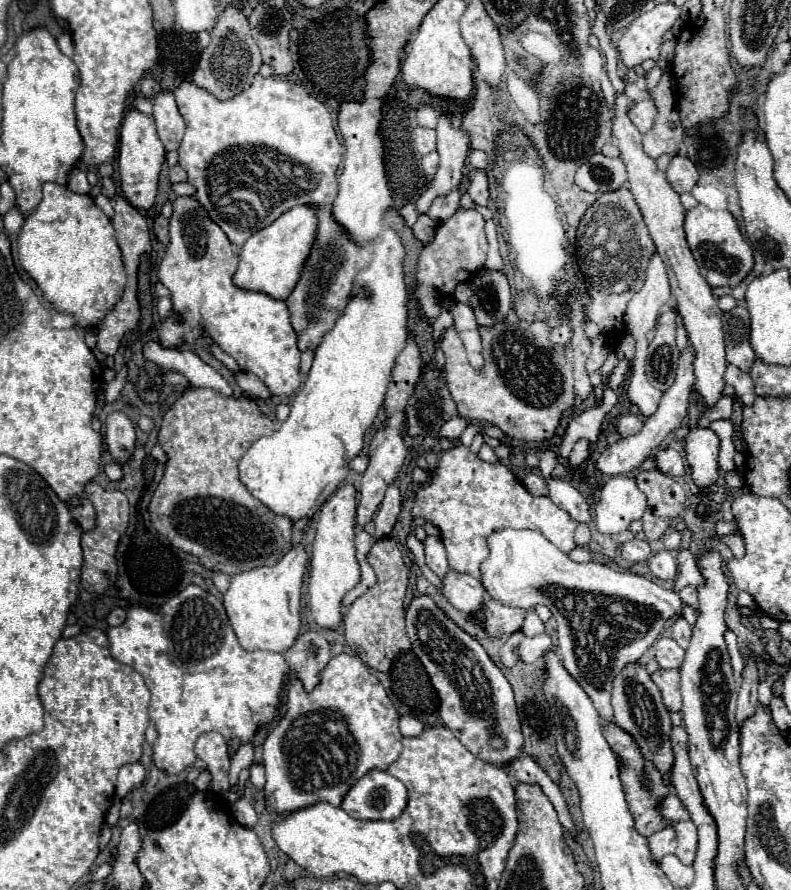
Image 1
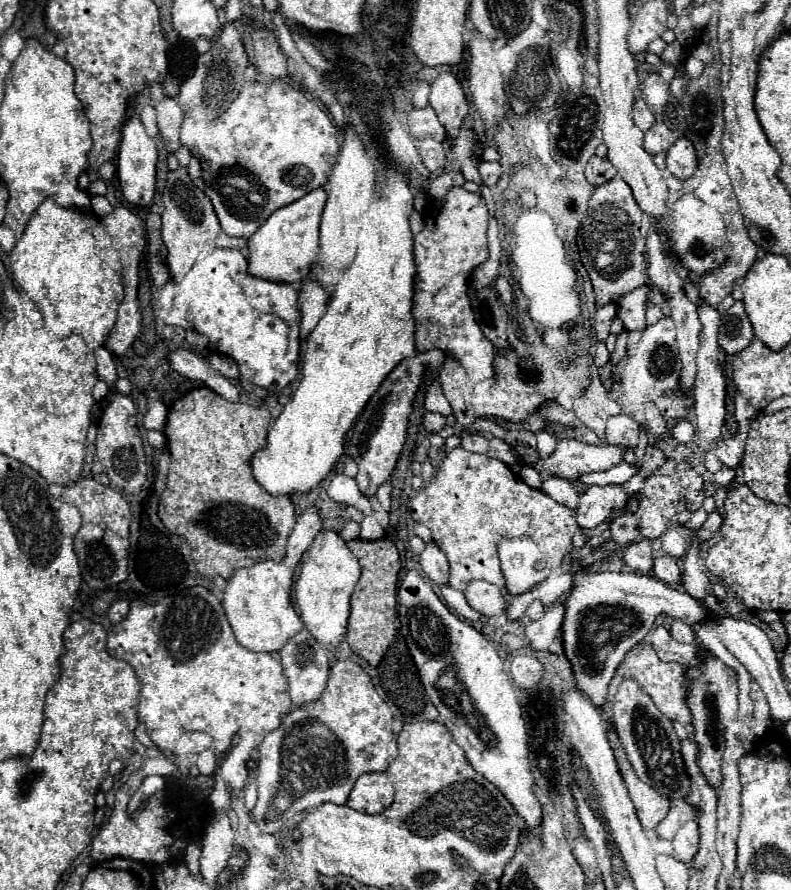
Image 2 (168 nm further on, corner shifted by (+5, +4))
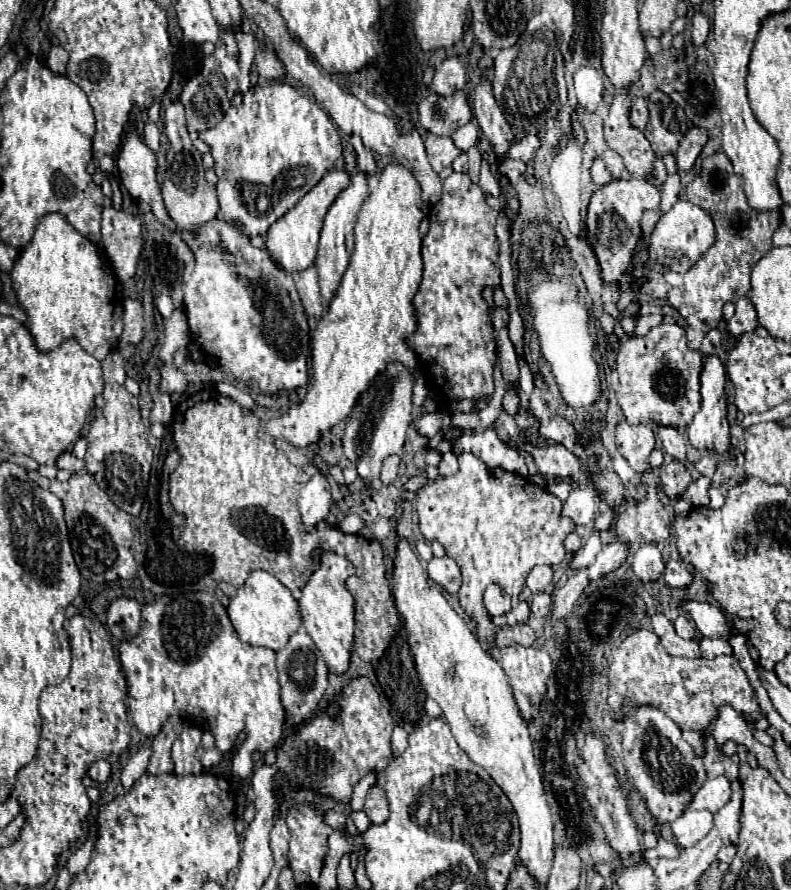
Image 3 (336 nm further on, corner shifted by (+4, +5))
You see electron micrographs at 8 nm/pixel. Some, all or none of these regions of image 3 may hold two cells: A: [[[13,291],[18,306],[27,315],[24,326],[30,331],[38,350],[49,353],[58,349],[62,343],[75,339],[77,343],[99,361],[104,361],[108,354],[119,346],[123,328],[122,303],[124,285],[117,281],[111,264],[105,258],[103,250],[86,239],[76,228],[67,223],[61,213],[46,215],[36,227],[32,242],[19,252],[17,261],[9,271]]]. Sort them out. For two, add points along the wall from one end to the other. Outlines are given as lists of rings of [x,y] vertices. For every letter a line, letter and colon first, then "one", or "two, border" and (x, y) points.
A: one

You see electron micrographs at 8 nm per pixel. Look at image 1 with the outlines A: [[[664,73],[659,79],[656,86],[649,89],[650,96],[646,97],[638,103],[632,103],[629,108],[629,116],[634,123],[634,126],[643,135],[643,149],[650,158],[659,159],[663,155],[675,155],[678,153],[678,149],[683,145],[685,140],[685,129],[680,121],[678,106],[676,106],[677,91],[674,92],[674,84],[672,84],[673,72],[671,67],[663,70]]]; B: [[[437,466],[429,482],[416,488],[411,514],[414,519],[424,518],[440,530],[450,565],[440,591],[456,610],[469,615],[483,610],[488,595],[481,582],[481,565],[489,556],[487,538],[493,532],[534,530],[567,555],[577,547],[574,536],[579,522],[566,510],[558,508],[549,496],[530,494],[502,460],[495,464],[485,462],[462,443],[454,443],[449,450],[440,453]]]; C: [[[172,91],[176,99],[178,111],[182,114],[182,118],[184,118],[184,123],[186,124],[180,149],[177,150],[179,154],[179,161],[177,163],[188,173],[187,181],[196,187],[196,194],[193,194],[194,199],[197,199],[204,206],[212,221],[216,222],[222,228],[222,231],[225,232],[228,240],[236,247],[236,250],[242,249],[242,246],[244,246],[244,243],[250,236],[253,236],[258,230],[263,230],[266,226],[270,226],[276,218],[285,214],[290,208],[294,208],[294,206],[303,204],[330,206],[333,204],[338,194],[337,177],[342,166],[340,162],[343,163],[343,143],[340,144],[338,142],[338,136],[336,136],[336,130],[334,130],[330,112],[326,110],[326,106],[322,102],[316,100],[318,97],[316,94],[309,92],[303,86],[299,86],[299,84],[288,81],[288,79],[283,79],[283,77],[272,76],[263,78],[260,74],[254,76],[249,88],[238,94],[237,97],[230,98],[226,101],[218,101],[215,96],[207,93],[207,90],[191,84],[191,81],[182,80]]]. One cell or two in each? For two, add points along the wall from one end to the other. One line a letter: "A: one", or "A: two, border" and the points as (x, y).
A: two, border (649, 96), (656, 113), (651, 127), (643, 135)
B: two, border (450, 569), (461, 573), (468, 573), (480, 579)
C: one

